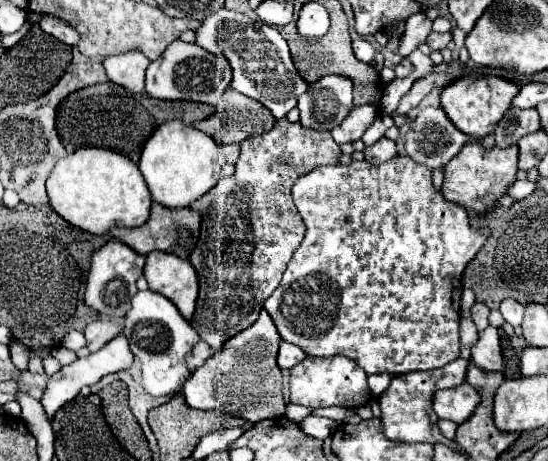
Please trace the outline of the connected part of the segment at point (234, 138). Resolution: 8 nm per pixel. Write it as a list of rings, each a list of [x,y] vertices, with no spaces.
[[[228,88],[224,90],[216,112],[194,126],[210,134],[220,146],[240,144],[250,136],[268,132],[274,126],[274,116],[258,100],[250,100],[248,96]]]

